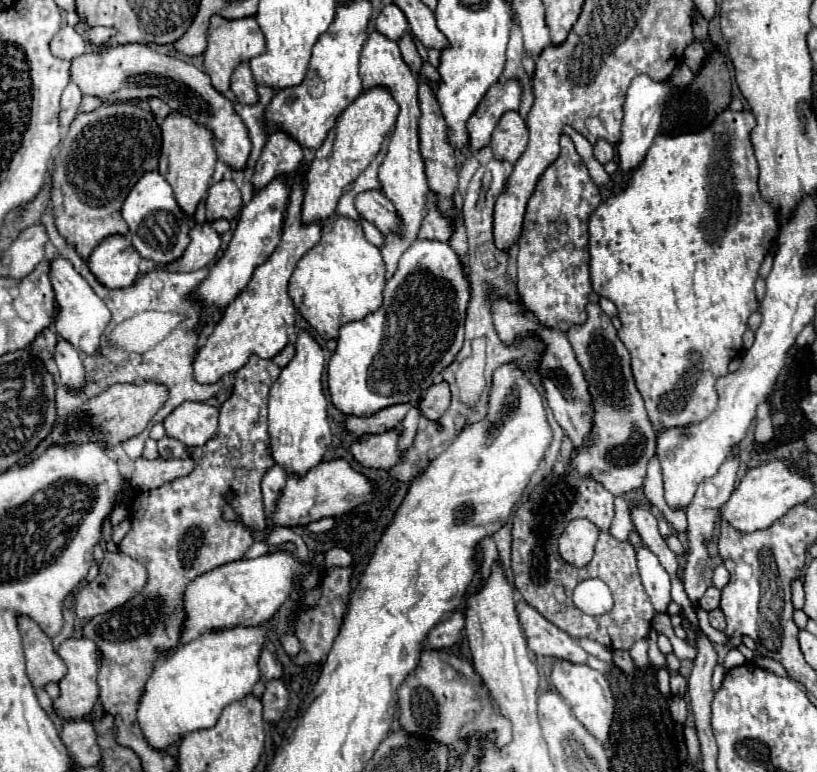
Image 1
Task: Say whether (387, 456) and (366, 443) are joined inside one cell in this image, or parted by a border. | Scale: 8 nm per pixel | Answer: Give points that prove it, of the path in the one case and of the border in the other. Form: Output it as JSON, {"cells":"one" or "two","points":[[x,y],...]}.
{"cells":"one","points":[[372,458]]}

